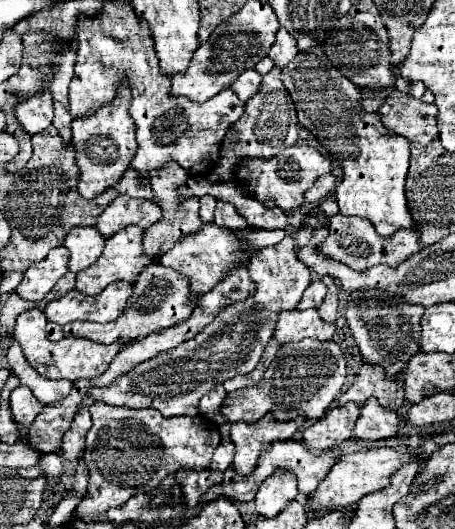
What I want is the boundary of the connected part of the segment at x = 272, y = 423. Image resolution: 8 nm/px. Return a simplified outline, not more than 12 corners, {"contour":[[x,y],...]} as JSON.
{"contour":[[306,417],[258,423],[236,421],[234,471],[250,475],[264,449],[290,439]]}

